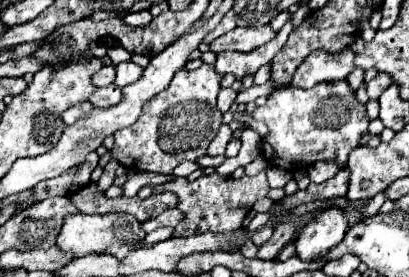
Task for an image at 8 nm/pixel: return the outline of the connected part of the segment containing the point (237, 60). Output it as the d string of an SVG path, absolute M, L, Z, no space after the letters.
M289 18L285 22L285 26L277 32L277 36L269 44L265 44L265 46L253 50L253 52L247 52L247 54L241 54L241 52L221 52L221 54L217 54L217 62L215 62L217 72L219 74L233 74L237 80L243 80L249 74L253 76L261 66L269 64L271 58L283 48L291 30L293 30L293 22Z

